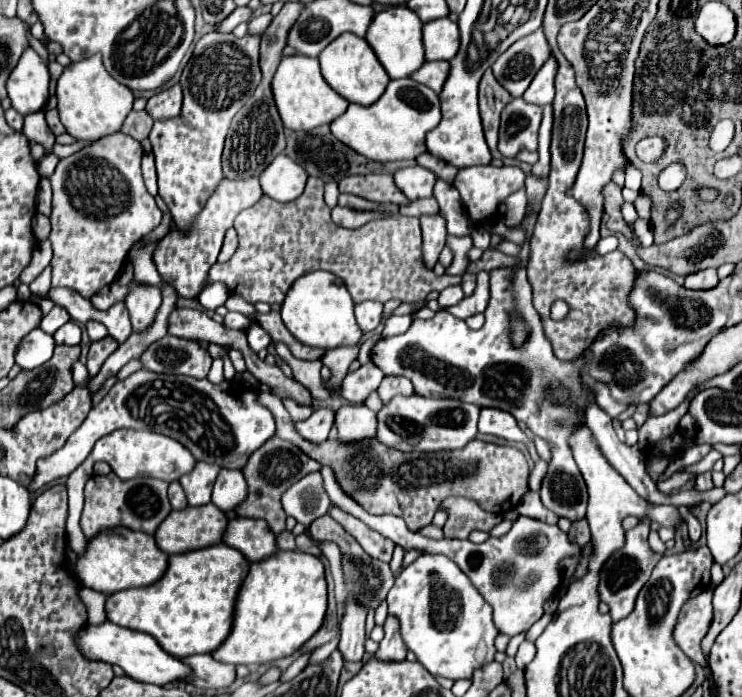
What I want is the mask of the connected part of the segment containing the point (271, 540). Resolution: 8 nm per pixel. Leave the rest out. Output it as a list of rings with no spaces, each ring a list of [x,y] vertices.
[[[255,518],[231,520],[227,526],[227,532],[223,534],[223,542],[243,552],[243,556],[249,562],[261,562],[273,556],[275,552],[279,552],[277,538],[269,530],[267,522],[255,520]]]

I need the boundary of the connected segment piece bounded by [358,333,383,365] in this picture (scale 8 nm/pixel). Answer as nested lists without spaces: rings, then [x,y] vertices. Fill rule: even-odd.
[[[375,333],[361,345],[359,355],[358,355],[358,361],[362,365],[371,360],[371,357],[370,357],[371,349],[374,346],[374,344],[382,338],[383,336],[381,333],[378,333],[378,334]]]

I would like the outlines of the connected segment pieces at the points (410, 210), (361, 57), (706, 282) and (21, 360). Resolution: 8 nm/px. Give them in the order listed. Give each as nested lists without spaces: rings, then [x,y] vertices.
[[[427,198],[427,200],[415,200],[409,206],[403,206],[399,212],[407,214],[407,216],[417,216],[417,218],[435,216],[435,214],[439,214],[439,206],[437,206],[435,198]]]
[[[351,32],[341,34],[339,38],[335,38],[321,54],[319,54],[319,62],[321,62],[321,74],[327,80],[327,84],[341,94],[345,100],[355,102],[355,104],[363,104],[363,106],[371,106],[375,104],[387,84],[389,84],[389,76],[385,72],[385,68],[381,66],[381,62],[377,60],[373,48],[367,44],[365,38],[359,38]]]
[[[707,268],[707,270],[699,270],[695,274],[689,274],[685,278],[685,286],[687,288],[693,288],[693,290],[705,290],[705,288],[711,288],[719,282],[719,276],[717,276],[717,270],[715,268]]]
[[[35,328],[19,342],[15,352],[15,362],[23,370],[33,370],[45,364],[53,356],[53,348],[55,348],[53,336],[43,332],[41,328]]]

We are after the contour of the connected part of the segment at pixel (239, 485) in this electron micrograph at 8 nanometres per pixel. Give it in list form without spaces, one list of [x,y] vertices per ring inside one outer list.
[[[221,470],[219,478],[213,486],[211,502],[221,510],[235,510],[237,502],[247,498],[247,482],[241,470]]]

